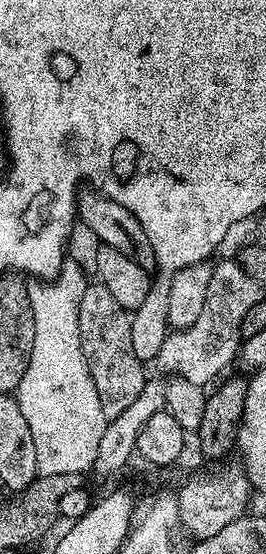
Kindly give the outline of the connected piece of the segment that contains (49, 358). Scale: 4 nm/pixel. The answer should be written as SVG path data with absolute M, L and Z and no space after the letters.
M67 257L54 279L31 291L33 353L29 357L29 369L25 369L25 377L21 377L17 398L25 422L29 424L29 433L33 433L40 475L79 475L83 471L90 472L95 465L97 445L101 445L101 437L109 422L101 409L101 397L97 397L97 385L93 385L93 377L81 349L79 310L88 282L89 275L71 257Z

